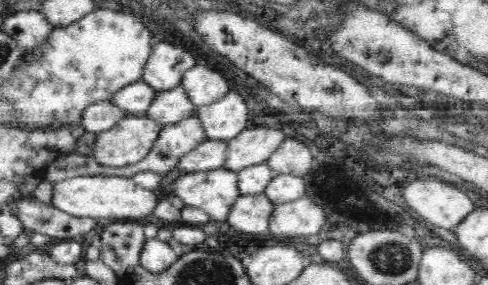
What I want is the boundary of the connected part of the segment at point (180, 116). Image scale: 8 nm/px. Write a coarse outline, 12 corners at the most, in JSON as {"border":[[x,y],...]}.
{"border":[[181,86],[156,92],[146,116],[168,127],[197,117]]}

